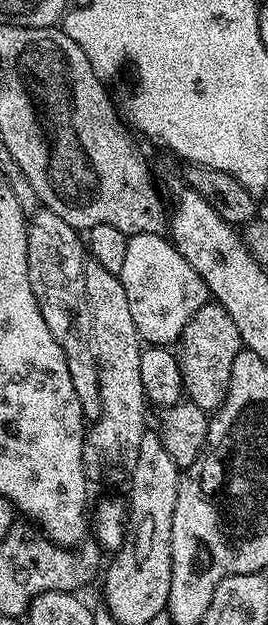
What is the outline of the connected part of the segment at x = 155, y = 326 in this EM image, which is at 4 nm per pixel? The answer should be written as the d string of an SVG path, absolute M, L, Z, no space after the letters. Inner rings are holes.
M140 233L128 238L124 269L118 278L128 293L132 321L136 321L138 336L146 345L174 345L185 327L197 317L197 311L211 298L206 282L184 261L173 242L165 234Z

